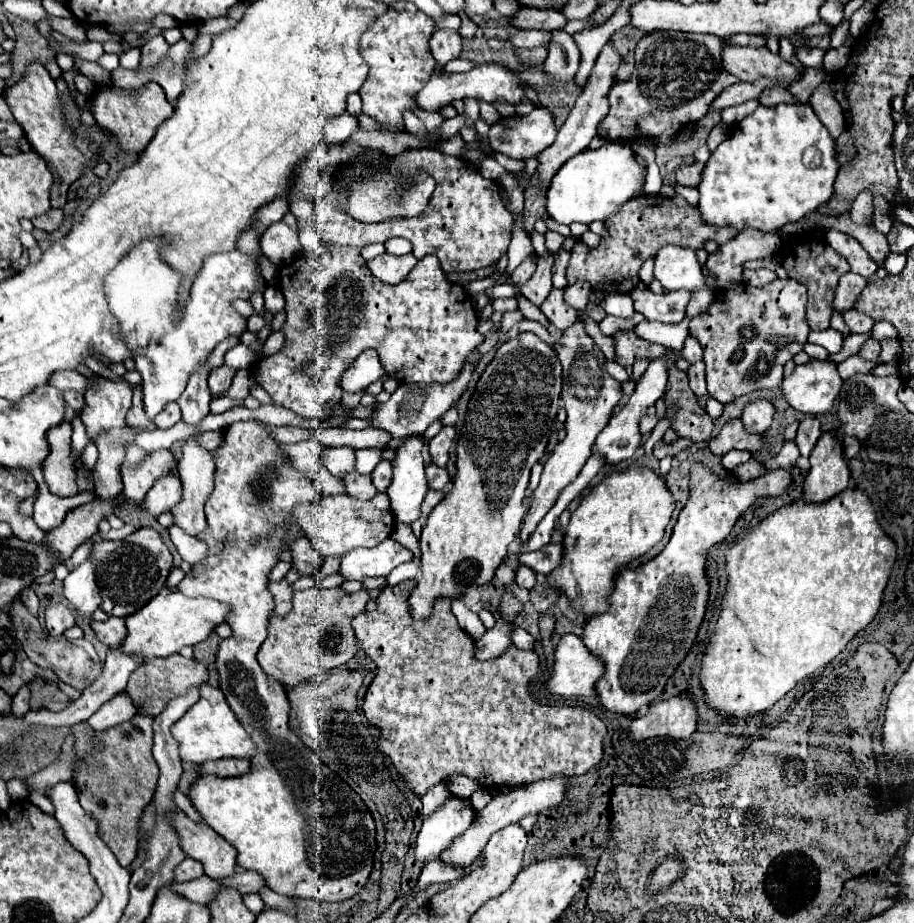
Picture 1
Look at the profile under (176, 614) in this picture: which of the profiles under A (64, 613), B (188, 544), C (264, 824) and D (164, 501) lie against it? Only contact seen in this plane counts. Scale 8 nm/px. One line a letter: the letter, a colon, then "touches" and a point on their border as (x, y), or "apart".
A: apart
B: apart
C: touches (207, 598)
D: apart

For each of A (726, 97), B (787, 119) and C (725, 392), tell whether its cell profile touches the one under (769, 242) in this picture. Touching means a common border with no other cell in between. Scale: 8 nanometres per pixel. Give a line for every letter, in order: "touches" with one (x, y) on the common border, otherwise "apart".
A: apart
B: touches (758, 229)
C: touches (731, 287)

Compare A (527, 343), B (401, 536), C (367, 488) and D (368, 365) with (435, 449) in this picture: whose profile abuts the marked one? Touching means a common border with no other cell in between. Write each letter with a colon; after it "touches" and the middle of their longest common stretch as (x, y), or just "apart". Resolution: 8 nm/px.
A: touches (454, 442)
B: apart
C: apart
D: apart

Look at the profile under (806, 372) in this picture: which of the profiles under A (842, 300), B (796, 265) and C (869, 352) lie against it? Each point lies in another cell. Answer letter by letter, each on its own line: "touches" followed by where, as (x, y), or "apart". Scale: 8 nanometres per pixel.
A: apart
B: apart
C: apart

